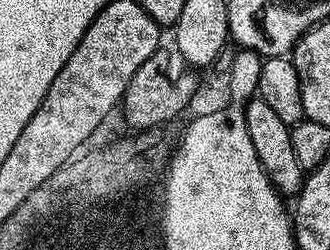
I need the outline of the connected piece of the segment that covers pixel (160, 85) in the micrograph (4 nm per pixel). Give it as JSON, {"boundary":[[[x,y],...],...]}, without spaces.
{"boundary":[[[160,49],[145,61],[133,73],[126,93],[123,94],[121,107],[126,126],[131,126],[136,132],[147,131],[151,128],[162,128],[170,119],[175,119],[179,114],[184,114],[185,109],[191,105],[195,91],[201,86],[201,79],[196,72],[186,63],[179,52],[174,49]]]}

